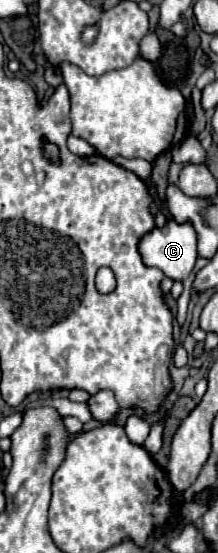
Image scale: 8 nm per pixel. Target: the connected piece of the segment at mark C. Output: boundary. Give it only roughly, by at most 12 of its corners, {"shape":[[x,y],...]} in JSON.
{"shape":[[168,218],[140,238],[146,266],[184,280],[198,258],[192,222]]}

